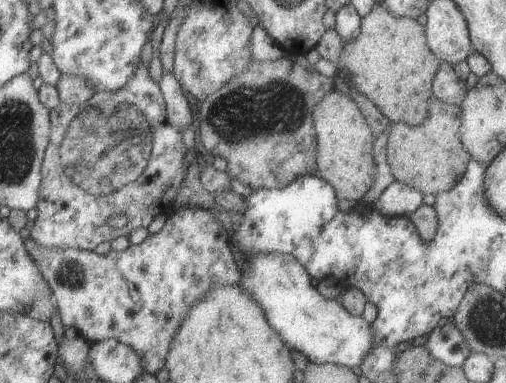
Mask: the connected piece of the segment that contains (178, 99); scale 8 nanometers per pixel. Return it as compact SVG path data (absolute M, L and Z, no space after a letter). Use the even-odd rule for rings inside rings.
M163 70L159 86L166 98L168 121L179 130L190 127L193 113L189 107L189 99L183 93L183 85L177 80L173 70Z

